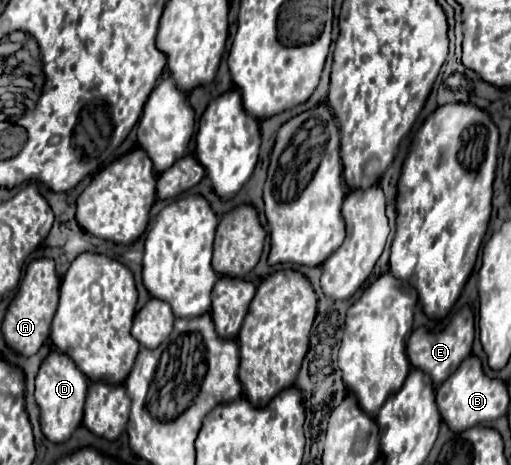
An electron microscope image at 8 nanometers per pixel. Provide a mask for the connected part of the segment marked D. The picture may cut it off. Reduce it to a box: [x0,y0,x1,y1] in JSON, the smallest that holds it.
[35,350,89,442]

